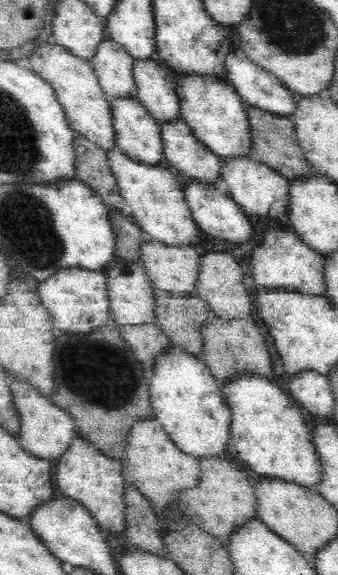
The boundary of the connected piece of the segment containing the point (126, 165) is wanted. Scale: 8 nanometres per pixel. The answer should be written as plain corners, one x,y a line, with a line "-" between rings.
116,144
106,150
106,157
107,166
126,203
127,213
145,236
168,246
194,246
199,249
201,231
191,217
177,175
158,164
135,162
135,159
129,157

